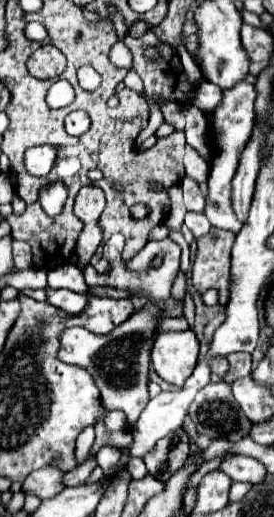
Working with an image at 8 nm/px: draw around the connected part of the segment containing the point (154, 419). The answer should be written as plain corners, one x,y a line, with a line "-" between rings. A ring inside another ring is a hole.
206,357
206,361
202,361
202,363
194,369
192,377
184,383
182,389
178,389
178,391
170,391
170,393
160,393
160,395
156,395
154,399
150,399
150,403
146,405
146,409
140,413
140,419
136,421
134,429
130,429
130,433
134,435
134,443
128,447
128,451
130,451
134,457
142,457
142,455
146,455
146,453
156,445
158,439
162,439
162,437
166,437
170,431
178,429
178,427
182,425
184,417
186,417
188,405
192,403
196,391
200,391
206,383
210,383
208,357

